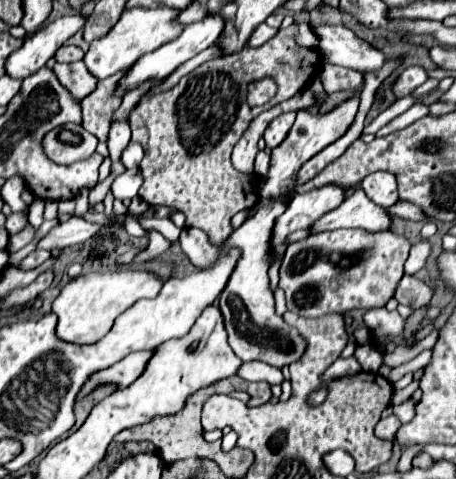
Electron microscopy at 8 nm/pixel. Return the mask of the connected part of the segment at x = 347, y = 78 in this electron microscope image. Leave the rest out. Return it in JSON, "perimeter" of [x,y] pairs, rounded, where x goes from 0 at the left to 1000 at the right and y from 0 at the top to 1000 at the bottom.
{"perimeter":[[[708,129],[695,157],[719,196],[743,188],[792,190],[798,180],[794,152],[717,129]]]}

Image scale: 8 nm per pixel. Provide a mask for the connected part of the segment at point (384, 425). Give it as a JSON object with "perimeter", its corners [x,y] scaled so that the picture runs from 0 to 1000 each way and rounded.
{"perimeter":[[[864,862],[855,871],[846,871],[846,875],[833,875],[829,887],[825,887],[825,912],[833,912],[833,916],[860,916],[868,908],[877,887],[882,883],[877,883],[877,875]]]}

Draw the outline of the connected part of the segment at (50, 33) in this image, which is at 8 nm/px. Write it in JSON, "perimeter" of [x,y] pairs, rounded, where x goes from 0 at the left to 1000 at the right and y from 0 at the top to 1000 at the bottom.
{"perimeter":[[[145,31],[114,48],[105,48],[96,61],[88,61],[79,73],[57,77],[53,94],[31,106],[13,127],[13,152],[31,165],[57,165],[75,148],[101,136],[101,127],[136,98],[171,61],[180,61],[189,48],[184,31]]]}

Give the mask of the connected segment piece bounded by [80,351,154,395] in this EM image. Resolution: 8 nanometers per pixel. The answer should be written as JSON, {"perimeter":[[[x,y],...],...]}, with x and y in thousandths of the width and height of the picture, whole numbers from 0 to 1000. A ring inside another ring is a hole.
{"perimeter":[[[338,733],[285,737],[281,745],[259,754],[250,766],[237,766],[237,770],[224,770],[224,775],[206,779],[193,791],[193,800],[180,808],[175,825],[197,820],[197,812],[206,812],[215,800],[250,800],[259,808],[281,808],[294,791],[303,791],[311,783],[311,775],[320,770],[320,758],[329,754],[333,741],[338,741]]]}

